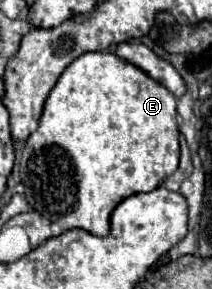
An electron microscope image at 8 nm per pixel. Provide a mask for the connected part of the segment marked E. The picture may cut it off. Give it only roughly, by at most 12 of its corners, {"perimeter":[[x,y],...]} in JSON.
{"perimeter":[[115,52],[47,96],[19,174],[63,230],[109,234],[177,170],[175,96]]}

